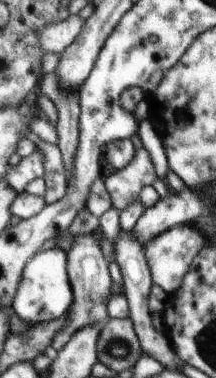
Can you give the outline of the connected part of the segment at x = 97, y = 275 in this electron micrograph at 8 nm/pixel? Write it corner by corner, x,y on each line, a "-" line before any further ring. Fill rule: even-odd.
96,235
77,236
69,255
70,276
74,285
76,300
72,305
68,324
55,337
54,347
58,350
58,353
71,343
77,332
89,326
100,326
105,329
113,318
110,312
110,300
116,283
113,275
111,275
111,262
107,259
107,255
103,253
103,247
101,247

